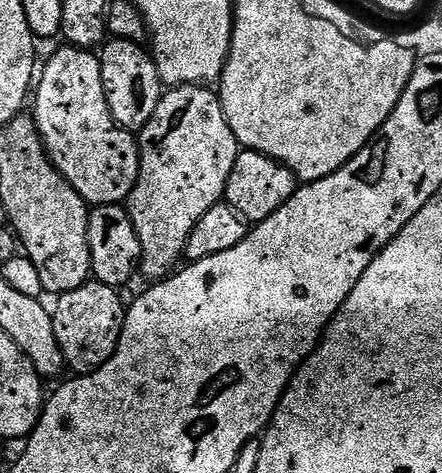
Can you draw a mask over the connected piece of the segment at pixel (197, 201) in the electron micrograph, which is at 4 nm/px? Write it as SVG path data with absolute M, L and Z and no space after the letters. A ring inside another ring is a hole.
M178 85L170 88L168 91L162 92L159 103L155 107L155 115L151 115L149 122L139 130L141 166L139 167L139 175L137 176L135 187L128 195L127 208L131 223L135 227L135 235L139 237L139 247L141 248L140 276L150 277L148 280L153 283L163 281L166 277L170 276L178 264L176 261L180 262L184 258L187 239L191 239L191 231L195 231L195 223L199 223L199 219L203 219L203 215L207 215L207 211L211 211L211 207L215 207L224 198L225 184L231 175L231 167L235 167L235 159L239 152L239 146L235 135L231 131L231 127L227 123L227 119L223 115L220 96L214 90L212 93L209 89L212 88L205 85Z

